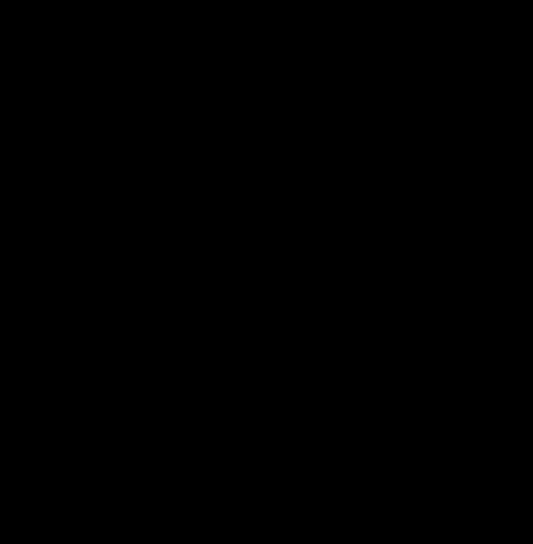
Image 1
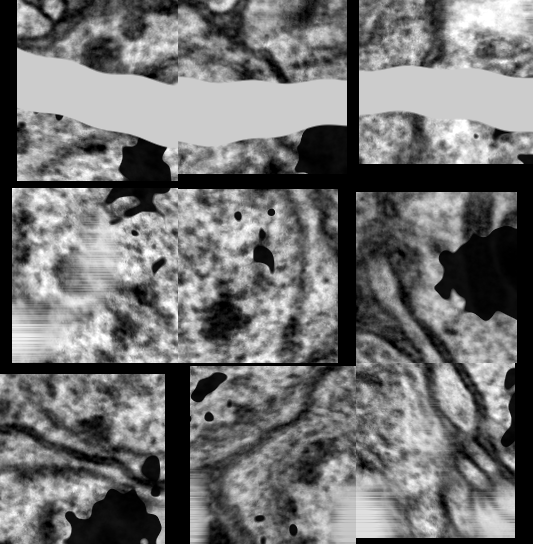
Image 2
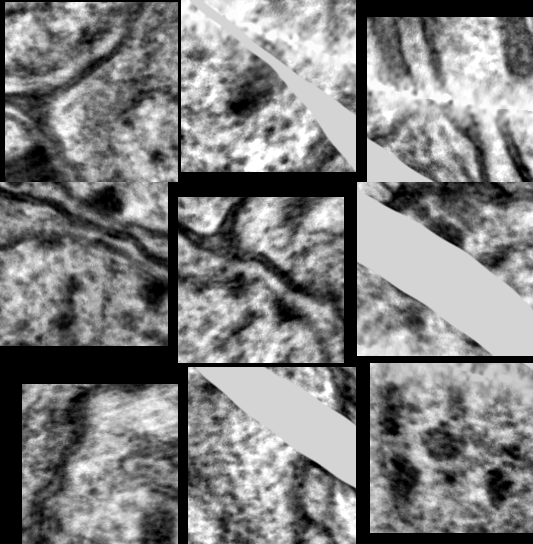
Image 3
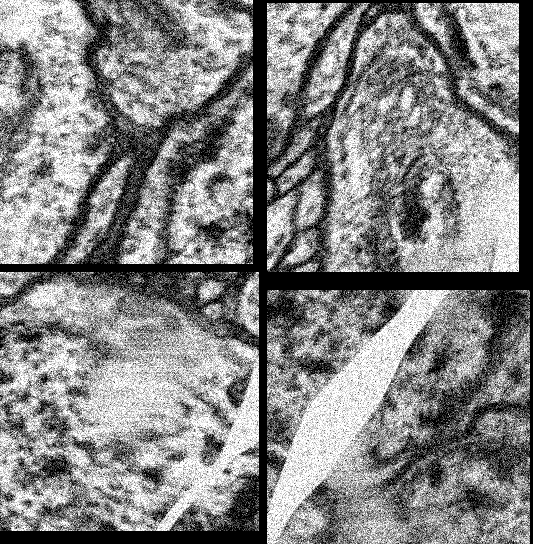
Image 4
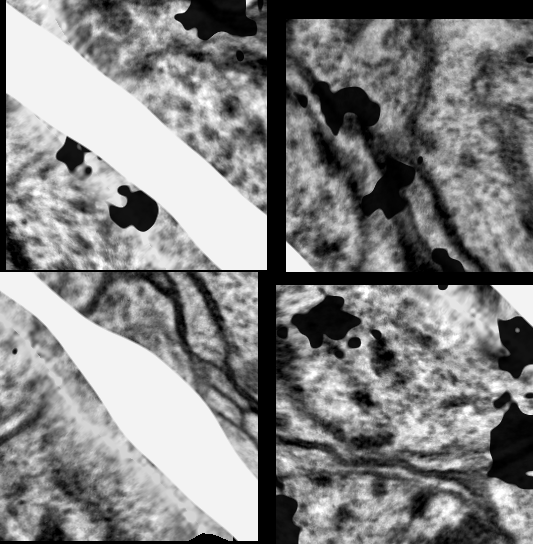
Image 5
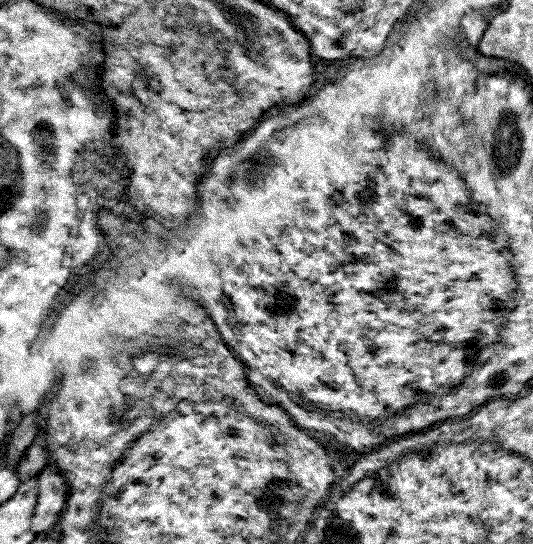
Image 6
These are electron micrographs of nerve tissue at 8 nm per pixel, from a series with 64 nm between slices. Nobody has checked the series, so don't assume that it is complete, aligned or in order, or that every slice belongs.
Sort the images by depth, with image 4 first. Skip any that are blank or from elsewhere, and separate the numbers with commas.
4, 5, 3, 2, 6

